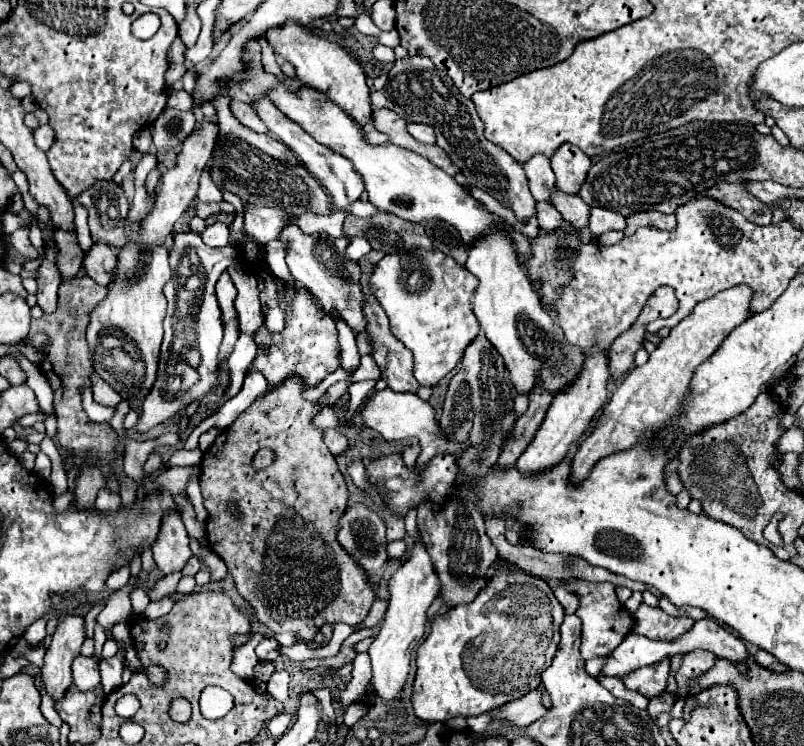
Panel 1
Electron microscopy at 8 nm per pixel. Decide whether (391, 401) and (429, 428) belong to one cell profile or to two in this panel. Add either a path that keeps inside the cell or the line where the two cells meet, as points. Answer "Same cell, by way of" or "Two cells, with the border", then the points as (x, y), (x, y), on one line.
Same cell, by way of (409, 417)

